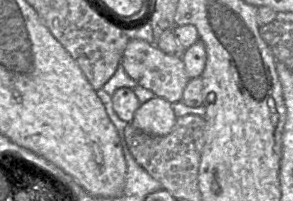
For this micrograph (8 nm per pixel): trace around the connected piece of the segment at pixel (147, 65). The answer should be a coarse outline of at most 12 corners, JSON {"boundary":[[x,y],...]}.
{"boundary":[[131,38],[121,64],[170,103],[189,81],[182,58]]}

